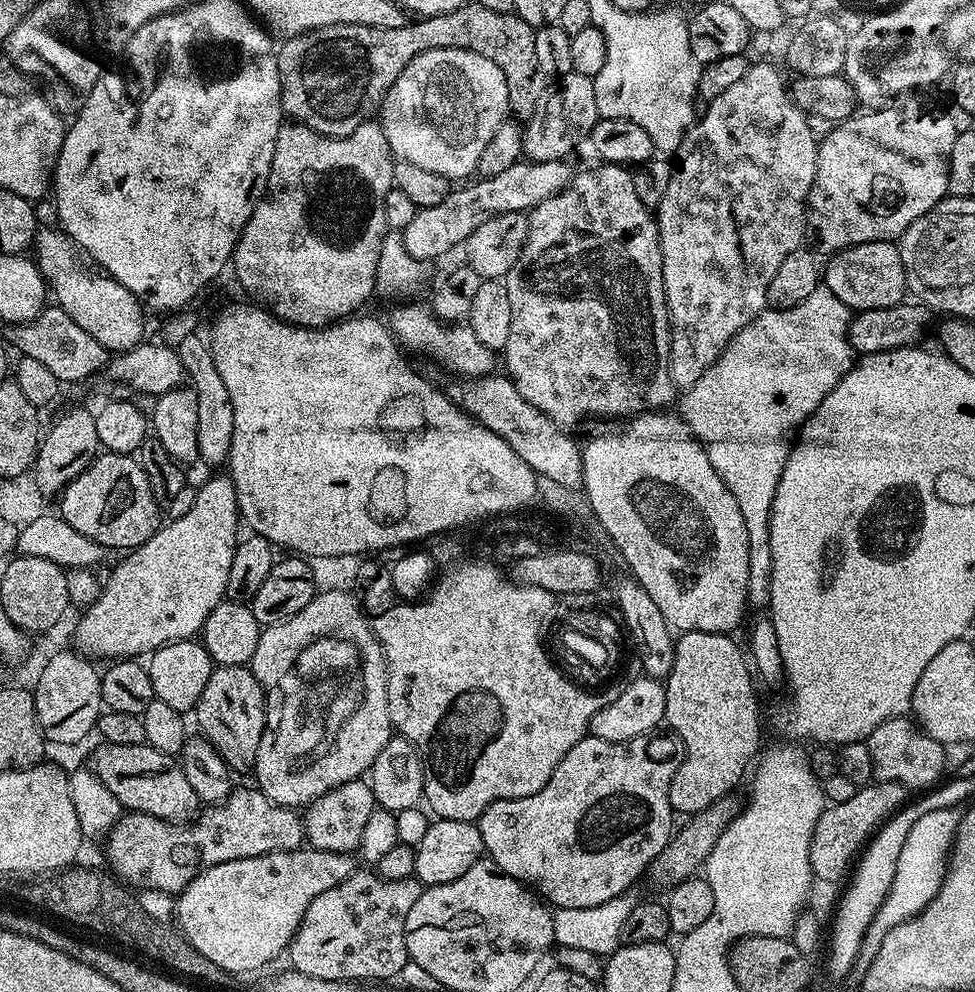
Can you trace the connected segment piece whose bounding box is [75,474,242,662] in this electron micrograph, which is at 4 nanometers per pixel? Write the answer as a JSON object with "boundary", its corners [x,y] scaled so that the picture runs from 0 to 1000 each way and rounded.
{"boundary":[[[234,478],[222,480],[218,484],[213,484],[209,489],[201,492],[201,501],[199,502],[199,510],[195,510],[195,518],[190,518],[188,522],[169,527],[160,533],[160,536],[150,546],[146,546],[146,550],[134,553],[130,557],[131,560],[115,578],[112,579],[111,585],[106,586],[103,602],[86,616],[81,618],[82,626],[78,629],[78,649],[87,662],[99,663],[98,661],[108,661],[108,666],[118,667],[128,663],[148,663],[153,659],[161,657],[166,651],[177,649],[184,645],[196,645],[208,634],[211,623],[215,623],[215,615],[219,615],[219,611],[224,611],[231,604],[230,596],[232,595],[232,583],[236,583],[236,567],[242,557],[242,549],[244,547],[244,539],[242,540],[242,531],[247,531],[246,511],[242,509],[242,495],[240,494],[240,486]]]}

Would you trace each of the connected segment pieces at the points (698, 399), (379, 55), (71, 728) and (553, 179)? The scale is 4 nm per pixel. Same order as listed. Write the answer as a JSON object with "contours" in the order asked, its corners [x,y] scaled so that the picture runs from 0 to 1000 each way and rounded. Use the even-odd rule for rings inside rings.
{"contours":[[[[844,288],[835,292],[835,296],[831,296],[831,300],[827,300],[827,304],[823,304],[813,310],[792,310],[781,315],[777,321],[773,321],[765,328],[762,333],[754,339],[753,342],[743,351],[743,355],[723,373],[720,381],[716,381],[716,385],[712,385],[709,391],[701,396],[699,402],[696,404],[696,418],[702,420],[702,424],[706,426],[706,432],[710,434],[711,440],[717,444],[719,450],[724,454],[724,458],[728,462],[728,470],[732,470],[732,474],[736,474],[736,482],[741,482],[741,486],[745,486],[745,494],[749,494],[749,498],[753,498],[753,506],[757,506],[757,514],[761,514],[761,526],[765,526],[765,546],[767,547],[767,566],[769,567],[769,579],[765,579],[765,595],[767,596],[767,608],[775,615],[784,615],[791,610],[790,595],[792,594],[792,580],[794,579],[794,560],[790,558],[790,518],[794,510],[794,498],[798,494],[798,486],[802,482],[802,474],[808,465],[808,458],[812,455],[814,445],[817,443],[818,436],[824,432],[825,426],[835,417],[835,413],[839,413],[839,409],[843,405],[843,401],[847,401],[847,397],[851,397],[851,393],[855,393],[855,389],[859,389],[859,385],[872,372],[876,366],[876,356],[874,346],[870,340],[870,326],[876,318],[875,311],[869,310],[863,301],[857,300],[850,290]]],[[[482,2],[478,6],[470,6],[470,10],[462,10],[457,14],[449,14],[448,16],[436,16],[434,18],[424,19],[407,28],[389,28],[388,26],[367,26],[366,24],[344,24],[343,26],[334,26],[326,28],[322,32],[306,36],[294,41],[292,48],[286,49],[287,58],[287,108],[292,118],[298,119],[303,124],[312,125],[318,131],[329,133],[331,137],[358,137],[363,131],[367,131],[367,127],[378,124],[383,120],[382,117],[391,112],[394,104],[394,97],[400,91],[400,87],[404,87],[404,83],[408,79],[408,75],[412,75],[412,71],[416,71],[416,67],[421,67],[421,63],[425,63],[425,58],[429,58],[429,54],[433,54],[437,50],[457,50],[458,48],[473,48],[474,50],[482,50],[486,54],[494,54],[494,58],[503,58],[503,63],[507,63],[507,67],[511,67],[511,71],[515,71],[515,75],[519,75],[519,87],[521,88],[521,96],[523,98],[523,113],[530,122],[539,123],[548,116],[550,110],[554,108],[560,96],[560,79],[556,75],[556,71],[552,67],[552,57],[548,51],[548,38],[550,33],[546,25],[542,24],[528,11],[521,13],[511,13],[503,10],[502,7],[491,2]]],[[[62,657],[58,661],[51,662],[37,685],[37,694],[35,693],[39,728],[50,751],[78,750],[90,741],[95,741],[105,717],[104,678],[101,673],[98,677],[94,670],[97,668],[93,664],[74,657]]],[[[582,160],[569,161],[568,163],[530,163],[527,167],[523,167],[523,171],[515,171],[515,175],[507,175],[506,177],[489,180],[489,185],[484,185],[485,183],[477,184],[475,188],[469,189],[472,190],[469,194],[468,191],[461,193],[459,198],[453,200],[453,204],[449,204],[449,208],[429,210],[425,220],[421,220],[421,228],[412,231],[416,252],[421,252],[421,256],[426,262],[443,264],[446,258],[457,257],[467,246],[468,249],[475,247],[481,236],[495,222],[502,222],[505,218],[519,216],[520,214],[541,215],[548,207],[555,206],[561,198],[574,194],[585,184],[589,176],[589,169],[586,169],[583,164]]]]}

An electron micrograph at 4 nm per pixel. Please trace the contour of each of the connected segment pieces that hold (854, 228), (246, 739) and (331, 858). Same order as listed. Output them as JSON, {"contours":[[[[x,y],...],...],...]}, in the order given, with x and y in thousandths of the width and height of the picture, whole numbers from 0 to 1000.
{"contours":[[[[927,99],[922,103],[916,103],[909,109],[899,109],[897,111],[887,112],[885,115],[876,115],[871,121],[863,121],[856,126],[857,129],[849,138],[840,142],[841,165],[837,169],[837,178],[833,184],[833,191],[827,203],[827,226],[837,237],[837,242],[841,245],[840,253],[842,255],[856,256],[871,250],[877,246],[887,246],[888,244],[901,244],[902,242],[922,243],[927,237],[927,233],[932,230],[937,223],[946,220],[946,216],[950,216],[963,202],[973,197],[972,192],[972,164],[974,163],[974,155],[978,151],[978,143],[983,136],[978,123],[974,119],[974,115],[967,108],[960,109],[956,113],[956,117],[952,114],[952,109],[946,102],[939,101],[944,99]]],[[[245,669],[231,673],[218,672],[215,688],[211,688],[211,696],[207,696],[207,704],[201,709],[199,723],[205,733],[202,734],[204,741],[216,748],[235,775],[257,775],[262,771],[265,752],[273,736],[272,717],[271,693],[258,678],[257,672]]],[[[312,853],[309,854],[307,857],[303,859],[274,859],[273,861],[269,861],[268,863],[257,863],[256,865],[248,865],[247,867],[241,867],[240,869],[232,869],[231,871],[225,871],[224,873],[219,873],[218,875],[213,875],[210,879],[206,879],[205,882],[200,883],[195,890],[191,892],[189,898],[184,900],[183,906],[181,907],[181,921],[178,924],[179,930],[185,930],[184,939],[187,941],[189,948],[191,948],[194,954],[202,960],[203,963],[210,964],[210,966],[214,967],[215,970],[219,972],[222,975],[226,975],[228,979],[235,981],[235,982],[245,982],[244,980],[258,980],[262,981],[264,978],[270,977],[272,974],[270,972],[275,972],[278,970],[279,967],[282,966],[283,963],[286,962],[287,959],[294,957],[296,953],[299,951],[299,945],[303,944],[304,939],[306,938],[306,933],[310,929],[310,925],[314,921],[314,917],[318,913],[318,909],[322,909],[322,905],[326,905],[326,901],[330,901],[334,897],[338,897],[343,893],[347,893],[354,887],[357,883],[361,882],[362,879],[366,878],[367,871],[364,871],[361,868],[362,864],[358,862],[356,859],[325,859],[323,855],[319,853]]]]}

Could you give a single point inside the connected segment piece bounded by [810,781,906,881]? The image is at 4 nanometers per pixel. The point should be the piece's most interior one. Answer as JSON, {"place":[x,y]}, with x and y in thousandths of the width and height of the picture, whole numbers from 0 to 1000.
{"place":[864,838]}

